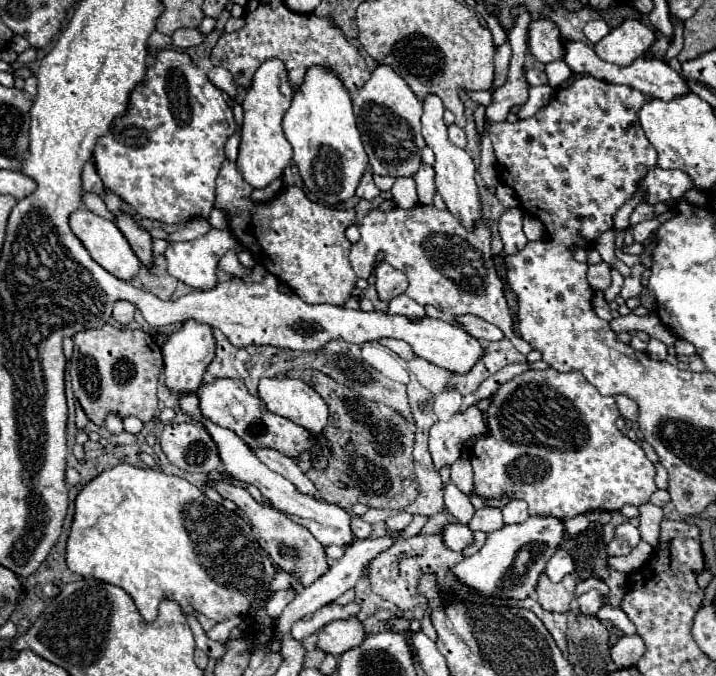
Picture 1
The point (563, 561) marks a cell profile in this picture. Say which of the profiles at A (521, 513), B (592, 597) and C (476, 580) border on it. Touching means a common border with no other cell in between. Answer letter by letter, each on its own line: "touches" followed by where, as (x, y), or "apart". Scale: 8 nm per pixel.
A: apart
B: apart
C: touches (550, 558)

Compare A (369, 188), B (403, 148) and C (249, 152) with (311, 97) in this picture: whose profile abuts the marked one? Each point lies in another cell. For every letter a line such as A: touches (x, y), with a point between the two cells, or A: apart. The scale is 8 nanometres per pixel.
A: touches (359, 181)
B: touches (358, 131)
C: touches (282, 127)

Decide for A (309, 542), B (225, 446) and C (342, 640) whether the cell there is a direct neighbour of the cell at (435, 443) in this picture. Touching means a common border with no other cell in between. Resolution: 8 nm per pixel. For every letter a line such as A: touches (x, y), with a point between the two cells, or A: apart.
A: apart
B: apart
C: apart

